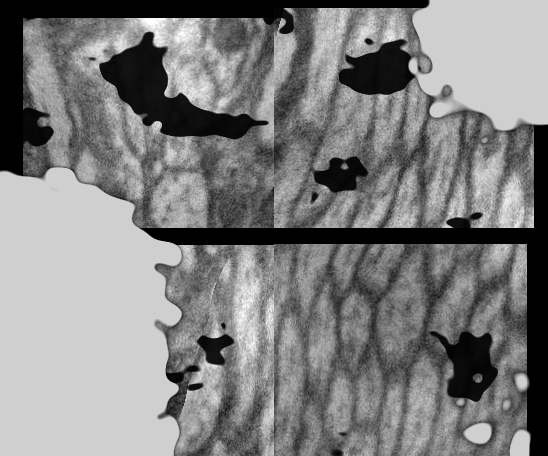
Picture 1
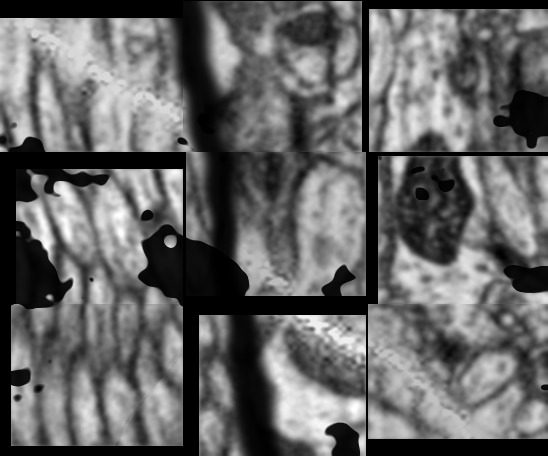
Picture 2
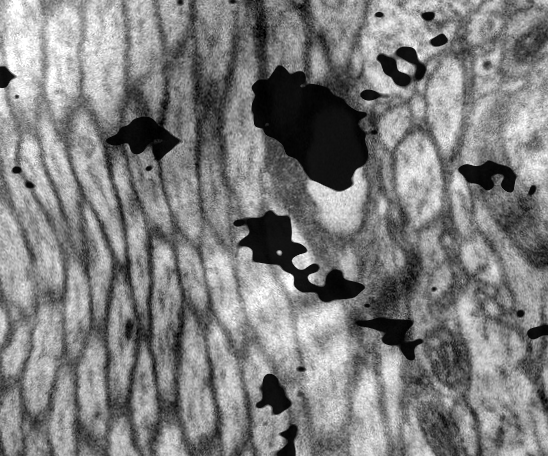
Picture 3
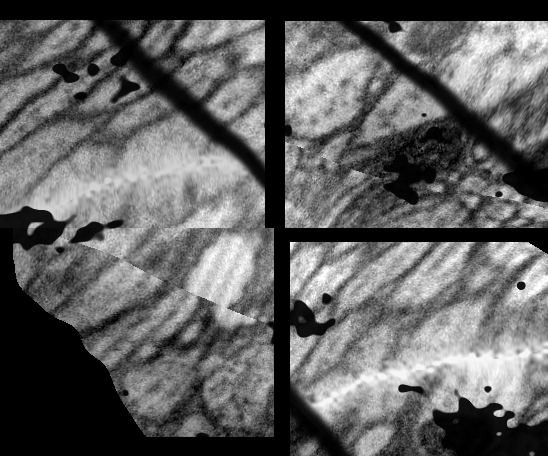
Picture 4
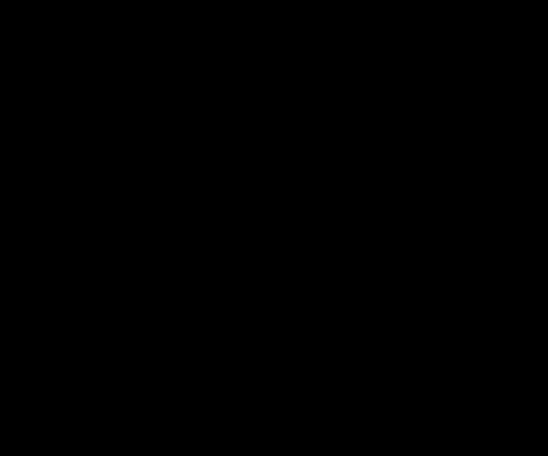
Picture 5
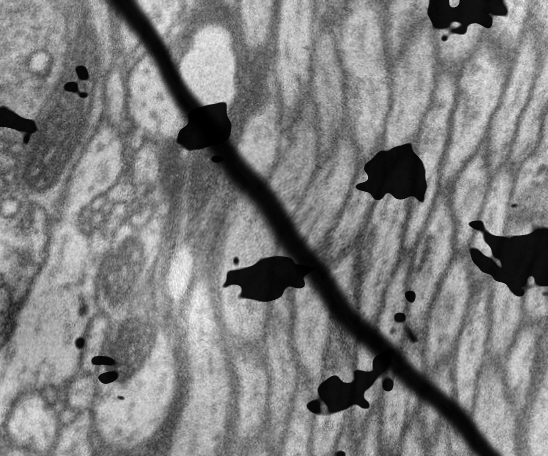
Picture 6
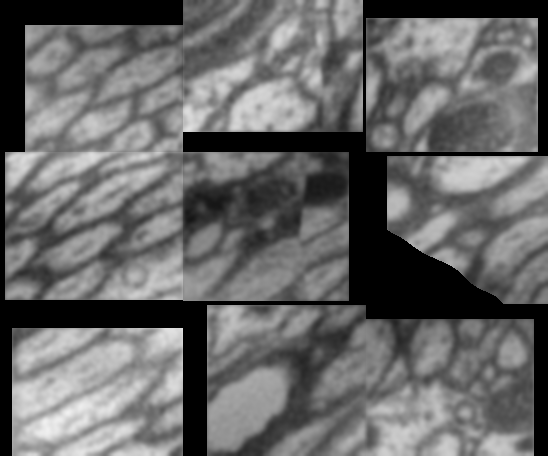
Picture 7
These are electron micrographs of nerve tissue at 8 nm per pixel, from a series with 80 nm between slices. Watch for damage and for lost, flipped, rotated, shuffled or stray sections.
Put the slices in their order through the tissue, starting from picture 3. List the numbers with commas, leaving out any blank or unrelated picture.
3, 6, 4, 7, 1, 2

